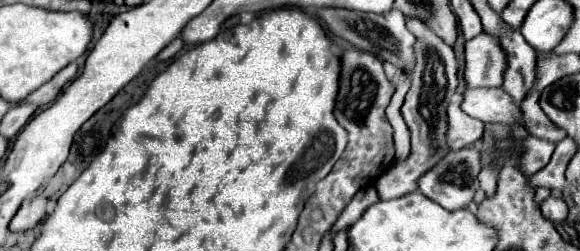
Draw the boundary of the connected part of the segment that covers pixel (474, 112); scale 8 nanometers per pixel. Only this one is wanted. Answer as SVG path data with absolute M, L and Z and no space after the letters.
M484 87L484 89L464 89L460 107L466 115L476 117L484 123L508 123L522 125L520 107L512 107L508 93L502 87Z

